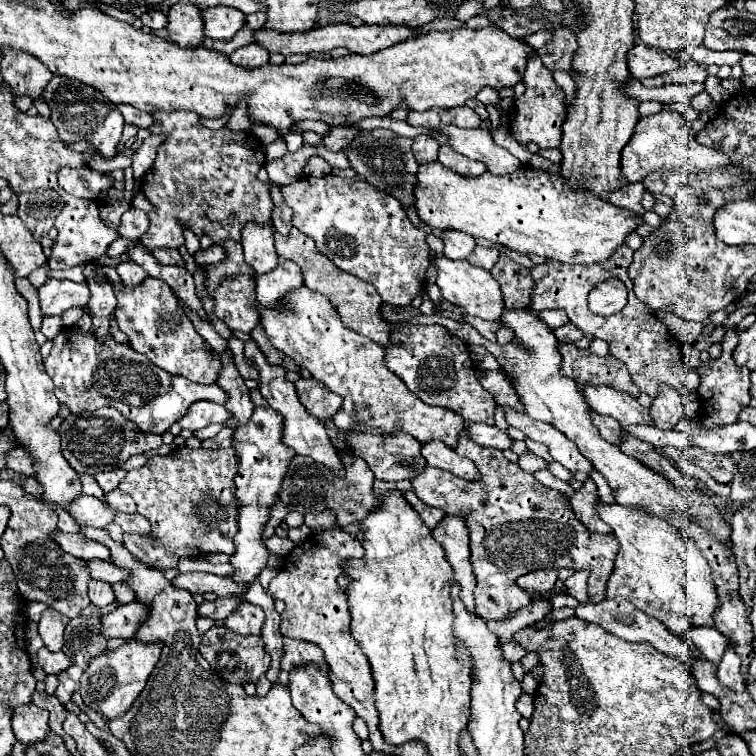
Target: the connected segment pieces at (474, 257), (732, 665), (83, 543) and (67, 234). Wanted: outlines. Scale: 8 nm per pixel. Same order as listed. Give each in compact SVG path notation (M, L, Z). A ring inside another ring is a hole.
M476 246L474 252L468 256L468 262L472 266L480 266L484 270L492 270L492 266L496 264L496 260L498 260L498 250L480 248L480 246Z
M728 644L724 658L718 664L718 680L736 692L742 692L746 688L744 678L740 676L740 656L736 656L736 650L732 648L732 644Z
M56 532L54 540L60 544L60 548L64 548L64 552L76 556L76 558L84 558L84 560L110 560L110 554L108 554L108 548L100 542L92 542L92 540L86 540L84 536L80 534L62 534L62 532Z
M70 194L64 196L64 202L66 202L66 206L62 208L60 216L54 220L54 228L58 230L58 238L54 240L52 256L48 260L48 266L52 270L68 270L80 262L100 258L100 256L104 256L108 244L118 238L118 230L106 226L106 222L100 218L100 212L98 212L100 202L76 198Z

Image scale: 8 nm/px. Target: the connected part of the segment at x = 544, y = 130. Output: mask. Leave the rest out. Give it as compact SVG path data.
M532 50L528 56L522 82L526 86L526 92L520 96L520 100L516 100L516 112L510 112L510 132L520 144L526 144L530 140L540 148L556 148L560 144L560 124L564 124L566 116L564 90L554 82L552 72L544 68L540 56L536 56L536 50Z

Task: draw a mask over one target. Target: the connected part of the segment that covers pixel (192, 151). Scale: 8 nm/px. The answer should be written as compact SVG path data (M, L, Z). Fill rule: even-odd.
M170 112L170 114L154 114L158 124L150 128L152 134L164 132L166 142L158 148L156 162L152 170L146 172L142 178L142 192L144 196L156 206L156 212L150 212L150 226L148 232L140 238L140 242L152 250L152 248L180 248L182 242L182 230L184 226L190 226L196 236L210 234L216 244L220 244L226 238L240 240L240 230L246 222L270 222L272 214L272 198L270 188L276 186L272 182L260 182L258 170L266 164L266 154L262 146L256 146L256 138L252 134L232 134L230 130L208 130L202 128L196 118L188 118L192 112ZM174 114L184 114L176 126L174 126Z

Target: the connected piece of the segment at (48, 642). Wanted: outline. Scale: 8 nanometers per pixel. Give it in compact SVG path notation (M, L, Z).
M48 608L40 622L38 622L38 632L44 640L44 646L50 650L50 652L60 652L62 646L64 646L64 630L66 630L66 624L68 624L68 618L66 616L60 616L60 612Z

